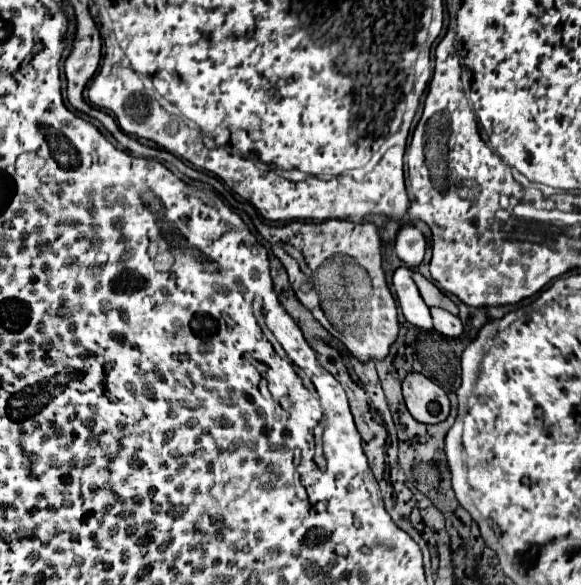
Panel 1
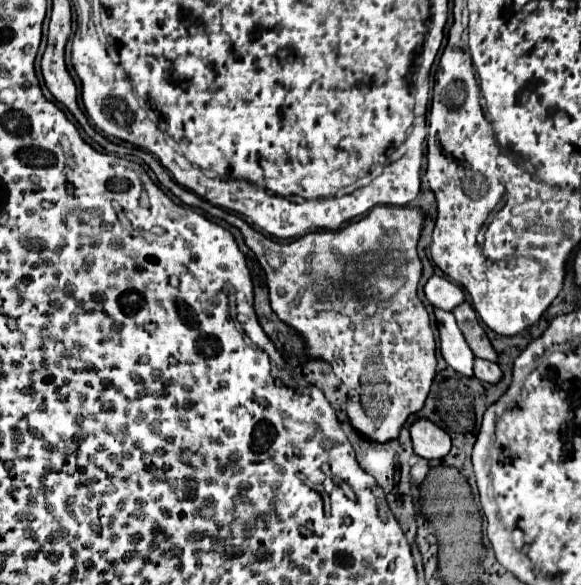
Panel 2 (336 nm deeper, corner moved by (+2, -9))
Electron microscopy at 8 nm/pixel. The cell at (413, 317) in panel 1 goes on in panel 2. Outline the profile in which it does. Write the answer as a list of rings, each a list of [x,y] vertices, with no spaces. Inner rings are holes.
[[[434,309],[434,315],[436,315],[436,321],[438,321],[438,331],[440,331],[440,351],[442,351],[442,357],[446,359],[446,363],[466,375],[466,377],[474,377],[474,371],[472,371],[472,361],[476,359],[476,355],[472,353],[472,349],[468,347],[460,327],[456,325],[456,319],[452,313],[448,311],[442,311],[442,309]]]

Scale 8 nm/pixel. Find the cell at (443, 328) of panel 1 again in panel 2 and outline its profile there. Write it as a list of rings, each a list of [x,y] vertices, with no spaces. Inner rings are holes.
[[[484,359],[474,361],[474,373],[480,381],[486,381],[490,385],[496,385],[502,379],[502,371],[500,371],[498,363],[490,363],[490,361],[484,361]]]

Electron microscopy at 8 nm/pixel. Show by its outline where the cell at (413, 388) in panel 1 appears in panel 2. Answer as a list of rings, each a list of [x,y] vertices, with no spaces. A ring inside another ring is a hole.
[[[420,419],[410,427],[414,453],[424,459],[444,459],[450,451],[450,435],[428,419]]]

